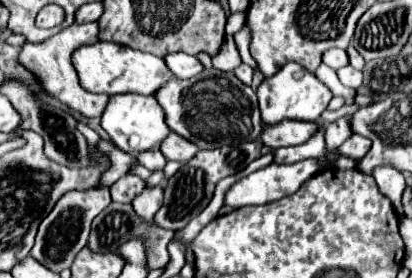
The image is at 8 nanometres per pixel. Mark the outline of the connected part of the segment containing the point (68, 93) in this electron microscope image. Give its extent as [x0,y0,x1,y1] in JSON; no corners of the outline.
[17,22,109,118]

